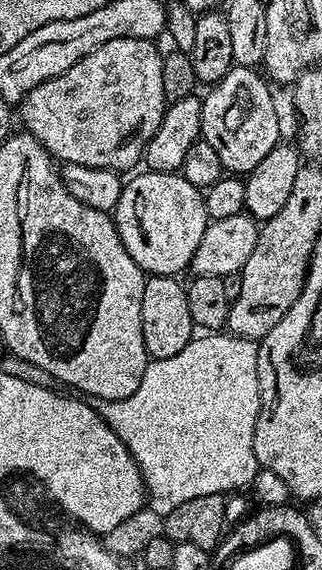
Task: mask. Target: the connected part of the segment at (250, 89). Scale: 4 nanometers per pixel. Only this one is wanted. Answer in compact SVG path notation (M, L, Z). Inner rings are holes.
M234 65L201 102L201 137L219 155L223 169L233 175L248 175L282 140L270 82L257 72L248 65Z

